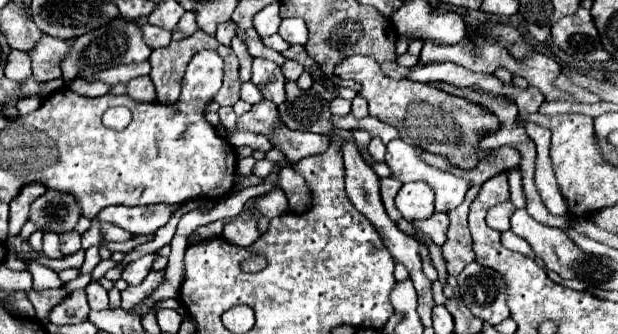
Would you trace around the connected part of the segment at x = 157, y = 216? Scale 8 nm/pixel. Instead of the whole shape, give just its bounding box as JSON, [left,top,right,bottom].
[97,204,177,236]

